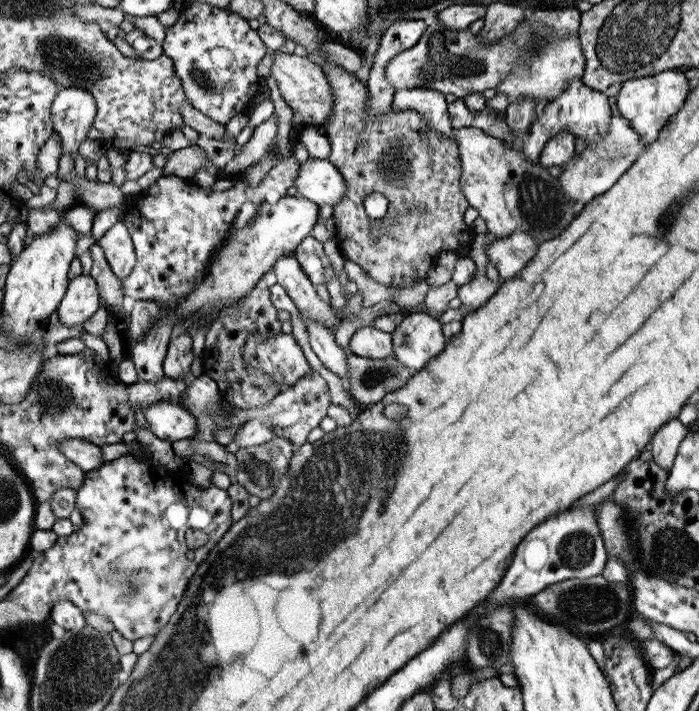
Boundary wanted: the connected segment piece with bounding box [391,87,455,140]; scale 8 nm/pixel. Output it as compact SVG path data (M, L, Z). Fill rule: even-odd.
M407 88L394 94L391 107L405 111L412 109L426 119L428 127L454 140L454 128L444 93L433 88Z

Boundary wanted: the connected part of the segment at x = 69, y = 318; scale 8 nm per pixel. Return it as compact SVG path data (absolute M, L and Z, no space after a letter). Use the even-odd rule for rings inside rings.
M80 275L69 282L65 298L57 308L64 326L84 324L100 306L98 283L92 275Z

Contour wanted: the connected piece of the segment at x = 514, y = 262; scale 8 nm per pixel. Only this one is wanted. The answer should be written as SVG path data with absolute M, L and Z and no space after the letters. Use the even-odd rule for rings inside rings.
M518 230L512 236L496 238L485 251L488 262L498 269L499 278L510 279L537 255L539 245L528 231Z

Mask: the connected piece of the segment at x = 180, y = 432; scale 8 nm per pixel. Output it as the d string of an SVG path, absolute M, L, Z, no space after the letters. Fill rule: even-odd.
M158 400L143 410L144 418L150 431L162 440L192 440L198 432L199 425L188 408L173 400Z

